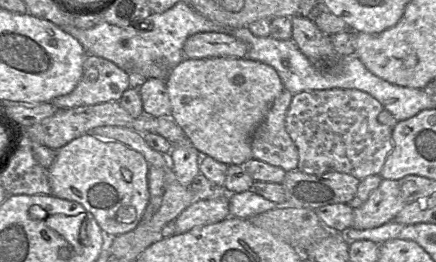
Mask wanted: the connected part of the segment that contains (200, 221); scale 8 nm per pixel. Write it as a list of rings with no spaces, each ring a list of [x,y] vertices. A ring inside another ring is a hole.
[[[229,194],[215,199],[195,200],[174,220],[176,234],[222,221],[229,216]]]

